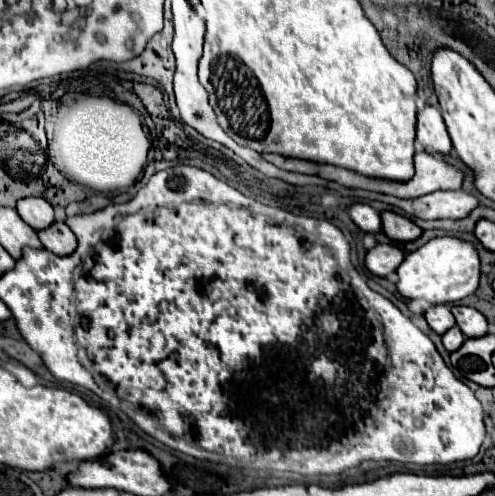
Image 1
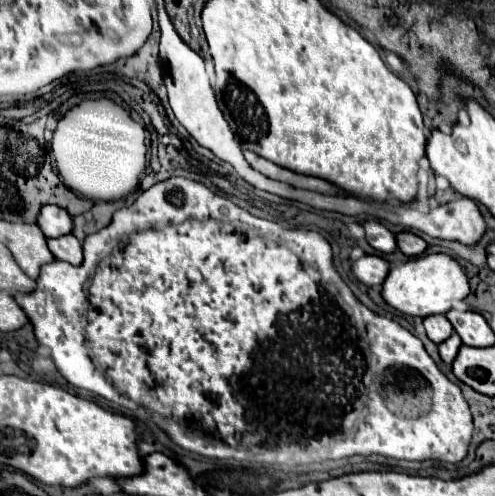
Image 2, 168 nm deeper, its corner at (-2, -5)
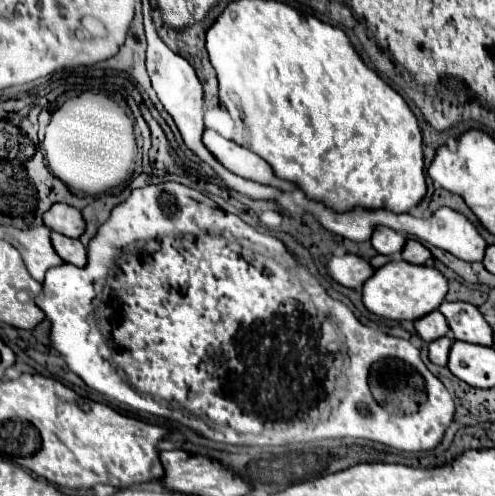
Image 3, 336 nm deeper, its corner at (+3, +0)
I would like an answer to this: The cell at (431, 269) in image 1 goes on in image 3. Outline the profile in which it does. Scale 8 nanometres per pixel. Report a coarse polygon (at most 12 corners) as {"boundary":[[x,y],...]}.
{"boundary":[[389,261],[363,285],[381,319],[435,311],[447,279],[431,265]]}

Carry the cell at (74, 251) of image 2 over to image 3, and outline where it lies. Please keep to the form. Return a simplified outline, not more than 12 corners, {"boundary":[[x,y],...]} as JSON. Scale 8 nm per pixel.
{"boundary":[[51,233],[65,263],[85,267],[87,249],[79,239]]}

